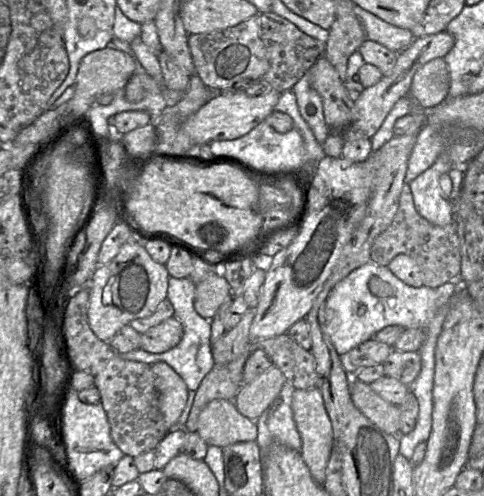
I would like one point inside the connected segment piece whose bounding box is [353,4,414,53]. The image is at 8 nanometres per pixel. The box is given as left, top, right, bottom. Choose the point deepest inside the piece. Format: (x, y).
(396, 39)

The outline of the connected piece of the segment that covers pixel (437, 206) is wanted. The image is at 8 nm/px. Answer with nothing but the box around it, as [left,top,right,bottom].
[408,152,464,226]

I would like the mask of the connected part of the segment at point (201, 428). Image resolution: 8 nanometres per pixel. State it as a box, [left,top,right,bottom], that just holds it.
[197,399,255,448]

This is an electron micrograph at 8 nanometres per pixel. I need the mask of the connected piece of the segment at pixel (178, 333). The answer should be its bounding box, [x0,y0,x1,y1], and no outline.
[140,317,182,353]

